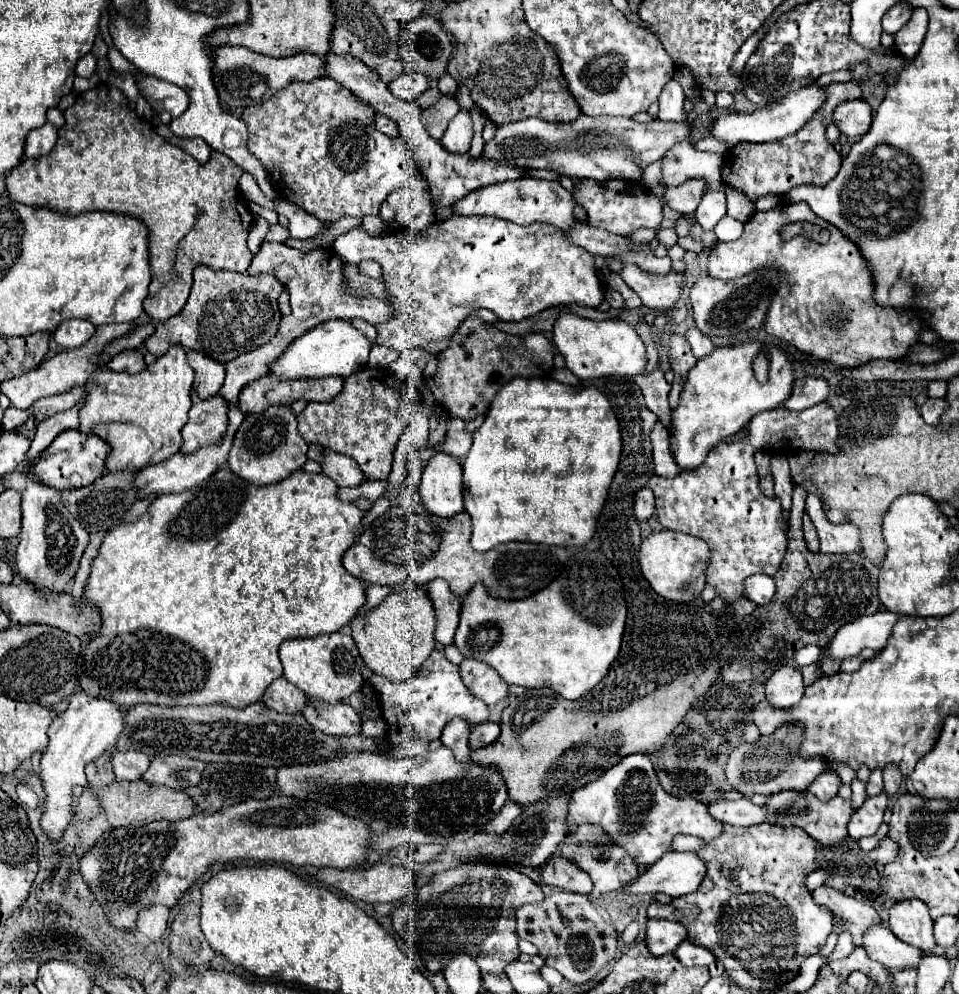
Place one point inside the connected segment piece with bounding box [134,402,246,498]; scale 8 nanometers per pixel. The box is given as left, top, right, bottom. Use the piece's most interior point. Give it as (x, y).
(182, 471)

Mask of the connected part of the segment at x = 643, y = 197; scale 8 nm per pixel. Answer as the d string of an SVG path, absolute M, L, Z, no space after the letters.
M582 178L574 184L574 200L576 204L580 204L586 214L588 214L588 222L594 226L602 226L604 230L610 230L612 234L632 234L638 228L654 228L658 230L660 222L662 222L662 202L660 198L656 198L650 190L642 188L636 182L630 180L588 180Z

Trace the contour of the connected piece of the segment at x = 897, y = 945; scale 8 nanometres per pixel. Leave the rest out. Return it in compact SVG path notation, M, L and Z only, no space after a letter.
M884 924L870 926L862 936L862 948L872 960L878 960L886 968L916 968L922 952L902 940Z

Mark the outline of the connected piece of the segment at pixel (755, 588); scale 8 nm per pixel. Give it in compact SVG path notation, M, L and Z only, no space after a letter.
M756 574L754 578L746 578L746 582L744 582L744 596L748 600L756 602L758 606L770 602L772 596L774 596L774 592L776 592L776 586L774 586L772 576Z

